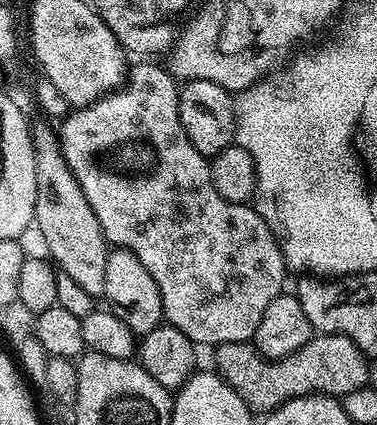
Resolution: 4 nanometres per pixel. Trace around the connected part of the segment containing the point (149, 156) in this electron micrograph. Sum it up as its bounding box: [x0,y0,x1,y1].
[59,62,287,348]

